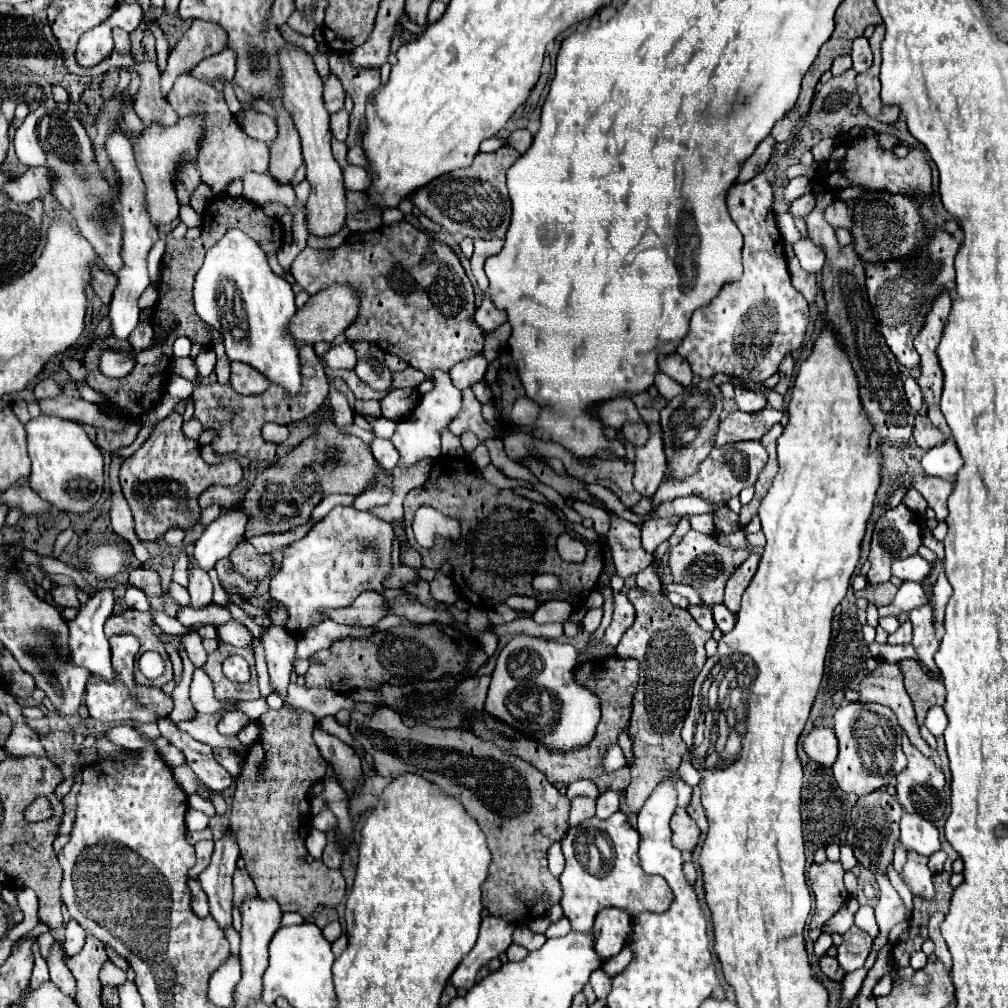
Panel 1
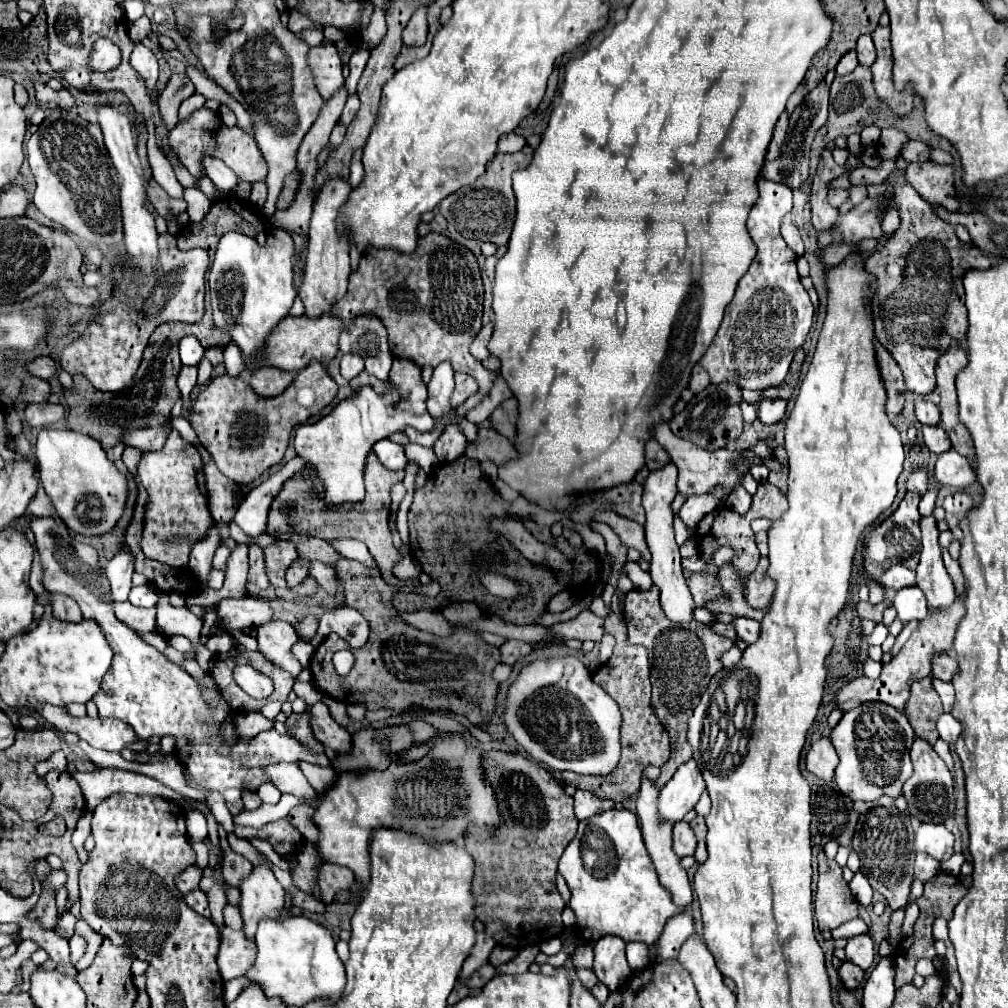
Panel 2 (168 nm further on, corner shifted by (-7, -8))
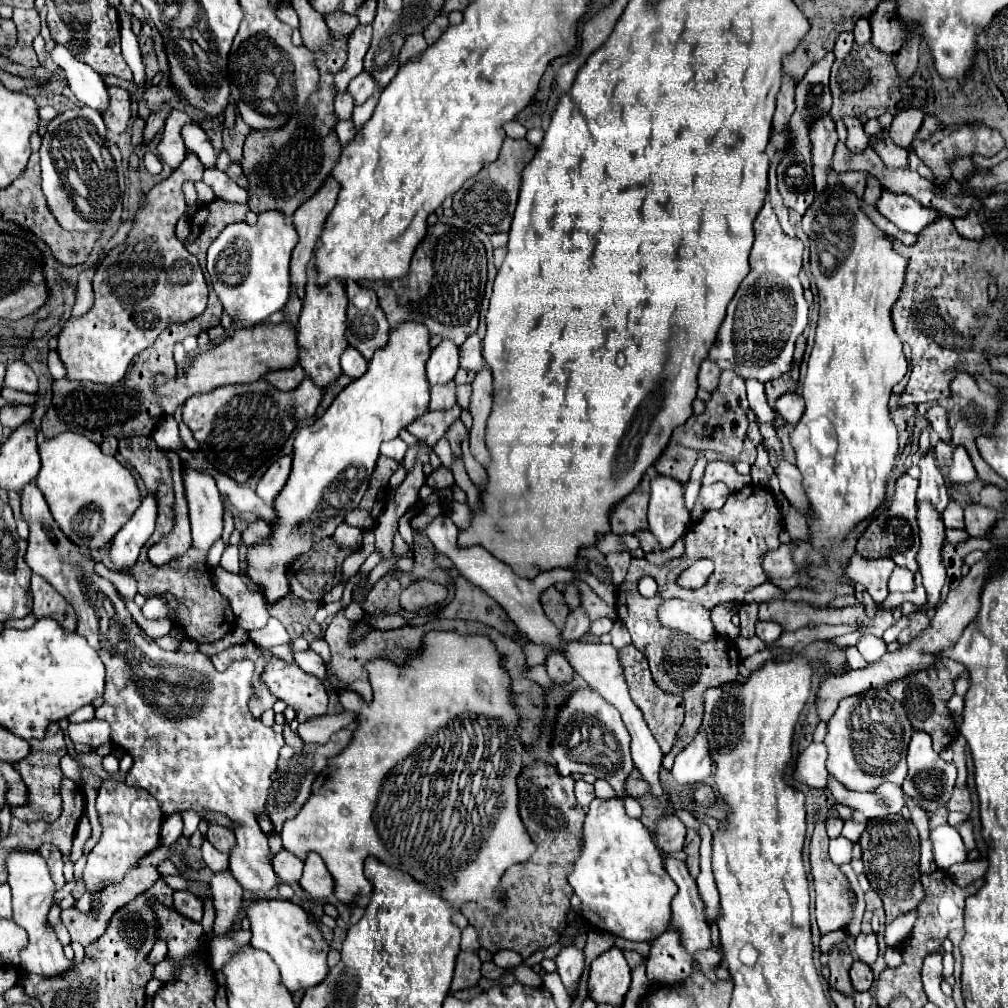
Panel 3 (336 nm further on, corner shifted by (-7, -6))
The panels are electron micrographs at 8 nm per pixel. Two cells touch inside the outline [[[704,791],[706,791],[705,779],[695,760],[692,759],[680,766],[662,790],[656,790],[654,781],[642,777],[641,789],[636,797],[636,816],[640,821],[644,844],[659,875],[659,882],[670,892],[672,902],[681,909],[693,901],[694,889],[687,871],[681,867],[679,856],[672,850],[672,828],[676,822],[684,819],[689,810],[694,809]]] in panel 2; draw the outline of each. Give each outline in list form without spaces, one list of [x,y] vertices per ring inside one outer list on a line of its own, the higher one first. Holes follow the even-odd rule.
[[[688,760],[660,790],[658,814],[671,825],[681,822],[689,810],[694,809],[701,794],[706,791],[705,779],[695,760]]]
[[[642,777],[641,789],[636,797],[636,816],[640,821],[641,833],[647,851],[651,855],[653,865],[659,875],[659,882],[670,892],[672,902],[679,908],[684,908],[694,899],[694,889],[692,889],[692,881],[687,875],[687,871],[682,868],[679,856],[675,855],[672,850],[672,828],[669,822],[664,822],[658,814],[658,799],[660,790],[656,790],[654,781],[647,777]]]

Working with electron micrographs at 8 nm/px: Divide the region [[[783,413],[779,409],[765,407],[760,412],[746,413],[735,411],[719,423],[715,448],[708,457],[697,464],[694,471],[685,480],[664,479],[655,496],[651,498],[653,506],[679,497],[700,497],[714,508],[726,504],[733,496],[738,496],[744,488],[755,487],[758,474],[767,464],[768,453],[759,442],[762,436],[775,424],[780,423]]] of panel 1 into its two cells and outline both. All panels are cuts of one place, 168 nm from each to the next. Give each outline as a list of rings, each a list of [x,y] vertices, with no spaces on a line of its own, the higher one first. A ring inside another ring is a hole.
[[[771,407],[755,413],[731,412],[719,423],[715,447],[741,441],[759,441],[770,428],[780,423],[783,413]]]
[[[741,441],[729,443],[724,447],[715,447],[708,457],[697,464],[694,471],[685,480],[664,479],[655,496],[651,498],[653,506],[679,497],[700,497],[714,508],[726,504],[733,496],[738,496],[744,488],[755,487],[758,474],[767,464],[768,453],[759,441]]]

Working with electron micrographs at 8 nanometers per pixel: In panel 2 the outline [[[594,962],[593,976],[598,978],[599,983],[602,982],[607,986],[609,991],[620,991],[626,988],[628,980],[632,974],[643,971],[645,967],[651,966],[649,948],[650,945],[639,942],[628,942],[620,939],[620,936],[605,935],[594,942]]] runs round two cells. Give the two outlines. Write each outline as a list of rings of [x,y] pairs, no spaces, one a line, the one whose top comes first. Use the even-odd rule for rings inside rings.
[[[605,935],[599,938],[597,942],[594,942],[593,947],[595,954],[592,966],[593,976],[598,978],[599,983],[605,984],[609,991],[622,992],[633,974],[626,959],[626,942],[620,939],[620,936]]]
[[[639,942],[626,943],[626,959],[632,973],[643,971],[645,967],[651,966],[650,945]]]

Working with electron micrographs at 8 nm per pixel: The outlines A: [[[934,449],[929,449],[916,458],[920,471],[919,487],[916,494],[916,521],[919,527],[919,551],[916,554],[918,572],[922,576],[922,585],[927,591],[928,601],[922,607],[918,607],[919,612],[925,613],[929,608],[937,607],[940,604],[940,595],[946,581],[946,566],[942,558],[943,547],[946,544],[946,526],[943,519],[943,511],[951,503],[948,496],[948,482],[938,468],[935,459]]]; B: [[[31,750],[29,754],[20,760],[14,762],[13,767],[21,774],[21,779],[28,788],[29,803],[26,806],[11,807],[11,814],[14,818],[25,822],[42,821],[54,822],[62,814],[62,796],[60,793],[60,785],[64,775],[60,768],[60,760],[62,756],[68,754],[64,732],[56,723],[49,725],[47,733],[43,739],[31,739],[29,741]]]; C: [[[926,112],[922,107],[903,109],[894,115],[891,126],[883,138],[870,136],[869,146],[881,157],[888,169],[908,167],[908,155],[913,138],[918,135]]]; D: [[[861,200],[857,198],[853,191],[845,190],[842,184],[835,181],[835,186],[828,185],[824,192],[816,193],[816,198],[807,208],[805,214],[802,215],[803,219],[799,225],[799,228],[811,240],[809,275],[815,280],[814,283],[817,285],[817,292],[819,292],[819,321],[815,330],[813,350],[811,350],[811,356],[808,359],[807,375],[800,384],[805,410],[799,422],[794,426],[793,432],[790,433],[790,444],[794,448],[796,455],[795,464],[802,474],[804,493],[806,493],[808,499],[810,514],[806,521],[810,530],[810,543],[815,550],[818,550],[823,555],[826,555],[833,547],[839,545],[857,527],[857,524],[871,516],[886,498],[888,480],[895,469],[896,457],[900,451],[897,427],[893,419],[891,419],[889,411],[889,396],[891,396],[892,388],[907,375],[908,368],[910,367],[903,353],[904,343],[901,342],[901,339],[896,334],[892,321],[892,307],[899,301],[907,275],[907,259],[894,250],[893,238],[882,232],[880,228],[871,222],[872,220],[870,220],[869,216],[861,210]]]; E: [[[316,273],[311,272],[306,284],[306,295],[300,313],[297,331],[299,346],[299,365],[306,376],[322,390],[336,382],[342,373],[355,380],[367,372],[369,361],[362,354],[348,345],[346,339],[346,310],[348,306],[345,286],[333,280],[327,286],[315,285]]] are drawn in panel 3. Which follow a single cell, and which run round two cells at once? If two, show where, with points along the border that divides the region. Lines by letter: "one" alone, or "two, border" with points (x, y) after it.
A: two, border (916, 501), (929, 500), (942, 513)
B: one
C: two, border (888, 132), (898, 145), (908, 148)
D: one
E: two, border (348, 345), (342, 351), (339, 359), (342, 372)

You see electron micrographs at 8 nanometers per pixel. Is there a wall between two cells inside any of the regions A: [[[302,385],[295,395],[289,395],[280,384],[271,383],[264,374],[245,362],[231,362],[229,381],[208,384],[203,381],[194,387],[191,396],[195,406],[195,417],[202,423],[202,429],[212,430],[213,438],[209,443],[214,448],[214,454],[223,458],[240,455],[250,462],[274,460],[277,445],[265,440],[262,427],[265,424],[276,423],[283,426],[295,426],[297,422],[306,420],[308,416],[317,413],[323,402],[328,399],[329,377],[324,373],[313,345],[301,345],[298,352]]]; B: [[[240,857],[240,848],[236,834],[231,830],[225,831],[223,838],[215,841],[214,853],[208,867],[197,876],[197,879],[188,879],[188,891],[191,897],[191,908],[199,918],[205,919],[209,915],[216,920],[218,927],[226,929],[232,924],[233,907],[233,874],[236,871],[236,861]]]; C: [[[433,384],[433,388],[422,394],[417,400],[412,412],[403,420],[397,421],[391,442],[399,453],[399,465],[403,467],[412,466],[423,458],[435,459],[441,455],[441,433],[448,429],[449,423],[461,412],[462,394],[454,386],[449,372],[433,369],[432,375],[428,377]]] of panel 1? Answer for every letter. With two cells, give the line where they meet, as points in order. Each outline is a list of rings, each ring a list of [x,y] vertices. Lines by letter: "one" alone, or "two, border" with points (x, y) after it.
A: two, border (230, 381), (231, 386), (242, 395), (262, 393), (269, 386), (270, 382)
B: two, border (197, 879), (196, 881), (207, 897), (210, 914)
C: one

